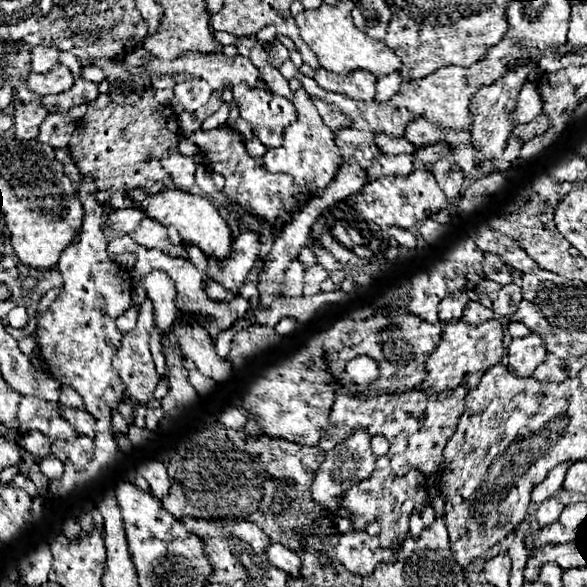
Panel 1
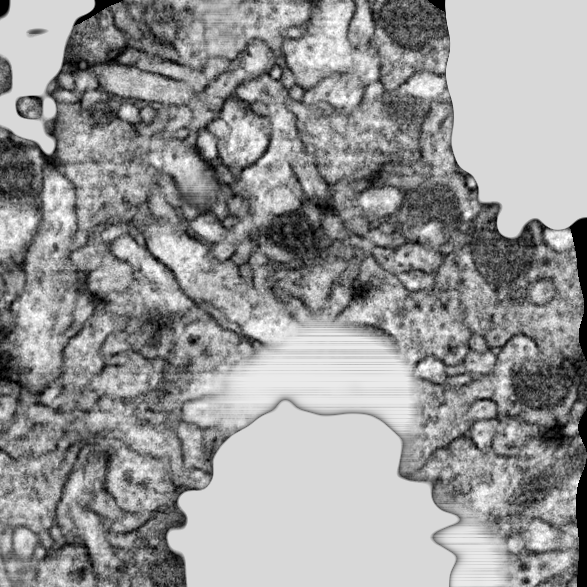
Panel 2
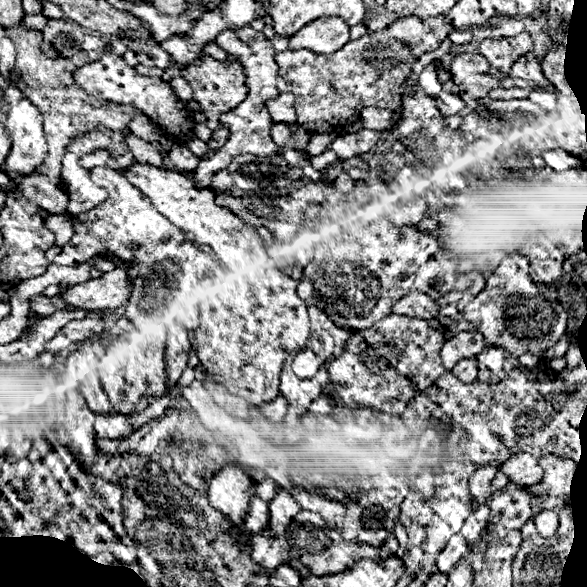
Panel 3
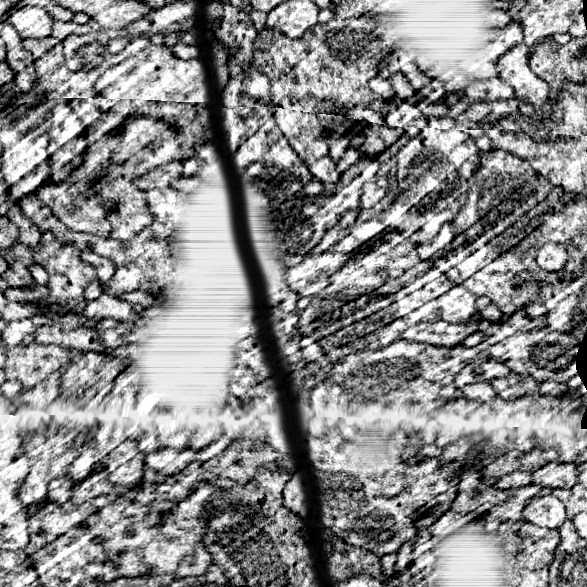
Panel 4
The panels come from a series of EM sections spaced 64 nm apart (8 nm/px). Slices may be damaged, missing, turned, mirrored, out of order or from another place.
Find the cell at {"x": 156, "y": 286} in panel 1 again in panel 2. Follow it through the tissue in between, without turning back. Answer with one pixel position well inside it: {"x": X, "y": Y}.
{"x": 104, "y": 280}

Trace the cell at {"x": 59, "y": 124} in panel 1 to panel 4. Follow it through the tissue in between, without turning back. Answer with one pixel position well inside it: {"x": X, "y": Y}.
{"x": 4, "y": 75}

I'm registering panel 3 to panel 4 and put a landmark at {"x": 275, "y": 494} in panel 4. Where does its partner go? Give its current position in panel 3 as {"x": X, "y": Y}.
{"x": 199, "y": 484}

